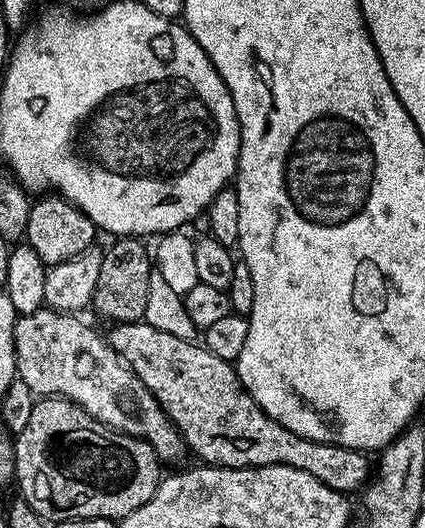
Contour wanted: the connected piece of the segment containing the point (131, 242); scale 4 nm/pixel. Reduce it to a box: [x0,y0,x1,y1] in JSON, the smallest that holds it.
[93,237,153,324]

